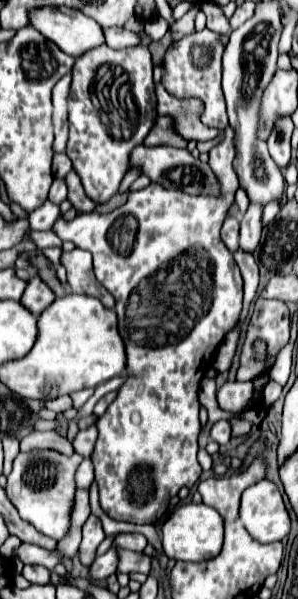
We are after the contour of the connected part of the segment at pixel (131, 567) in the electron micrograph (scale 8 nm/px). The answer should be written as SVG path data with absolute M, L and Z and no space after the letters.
M117 549L119 555L119 563L117 563L117 571L119 573L149 573L151 569L151 559L143 553L135 553L135 551L125 551L125 549Z

